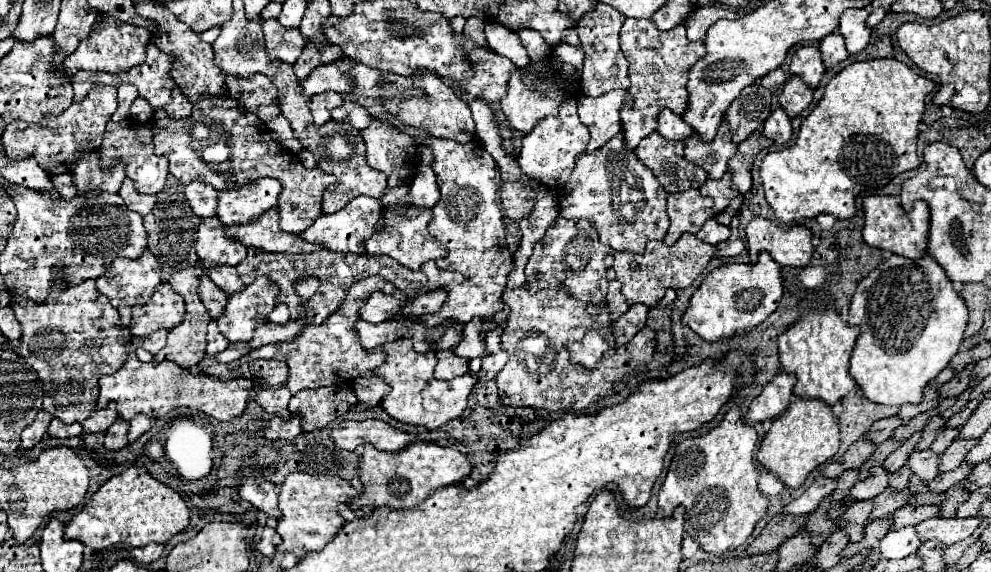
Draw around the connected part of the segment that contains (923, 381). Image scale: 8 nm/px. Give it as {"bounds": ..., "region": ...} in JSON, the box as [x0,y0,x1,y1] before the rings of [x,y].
{"bounds":[848,255,968,405],"region":[[[892,255],[860,281],[850,303],[848,323],[860,327],[860,337],[850,357],[850,375],[862,393],[880,405],[918,405],[924,397],[924,387],[958,353],[968,309],[930,255],[918,261]]]}

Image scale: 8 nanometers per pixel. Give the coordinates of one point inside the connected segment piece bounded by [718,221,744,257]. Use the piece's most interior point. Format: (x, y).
(734, 245)

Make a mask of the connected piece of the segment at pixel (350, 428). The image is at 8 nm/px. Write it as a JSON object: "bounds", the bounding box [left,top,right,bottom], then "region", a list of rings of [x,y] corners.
{"bounds":[332,419,416,451],"region":[[[368,419],[368,421],[342,421],[338,427],[332,429],[332,439],[338,447],[354,451],[356,447],[364,443],[372,443],[380,451],[402,451],[410,443],[416,441],[414,435],[408,435],[400,429],[394,429],[392,425]]]}

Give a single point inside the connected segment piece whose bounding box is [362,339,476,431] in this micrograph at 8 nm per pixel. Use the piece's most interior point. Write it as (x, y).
(416, 396)

